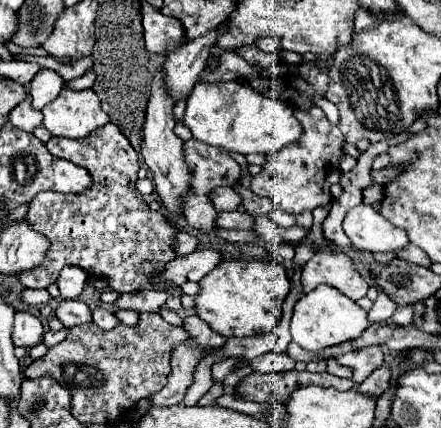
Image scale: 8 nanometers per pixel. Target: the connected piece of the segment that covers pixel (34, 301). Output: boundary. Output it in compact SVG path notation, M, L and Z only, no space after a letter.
M23 289L21 291L21 301L29 303L29 305L45 305L51 301L51 295L47 293L47 289L37 291L37 289Z

